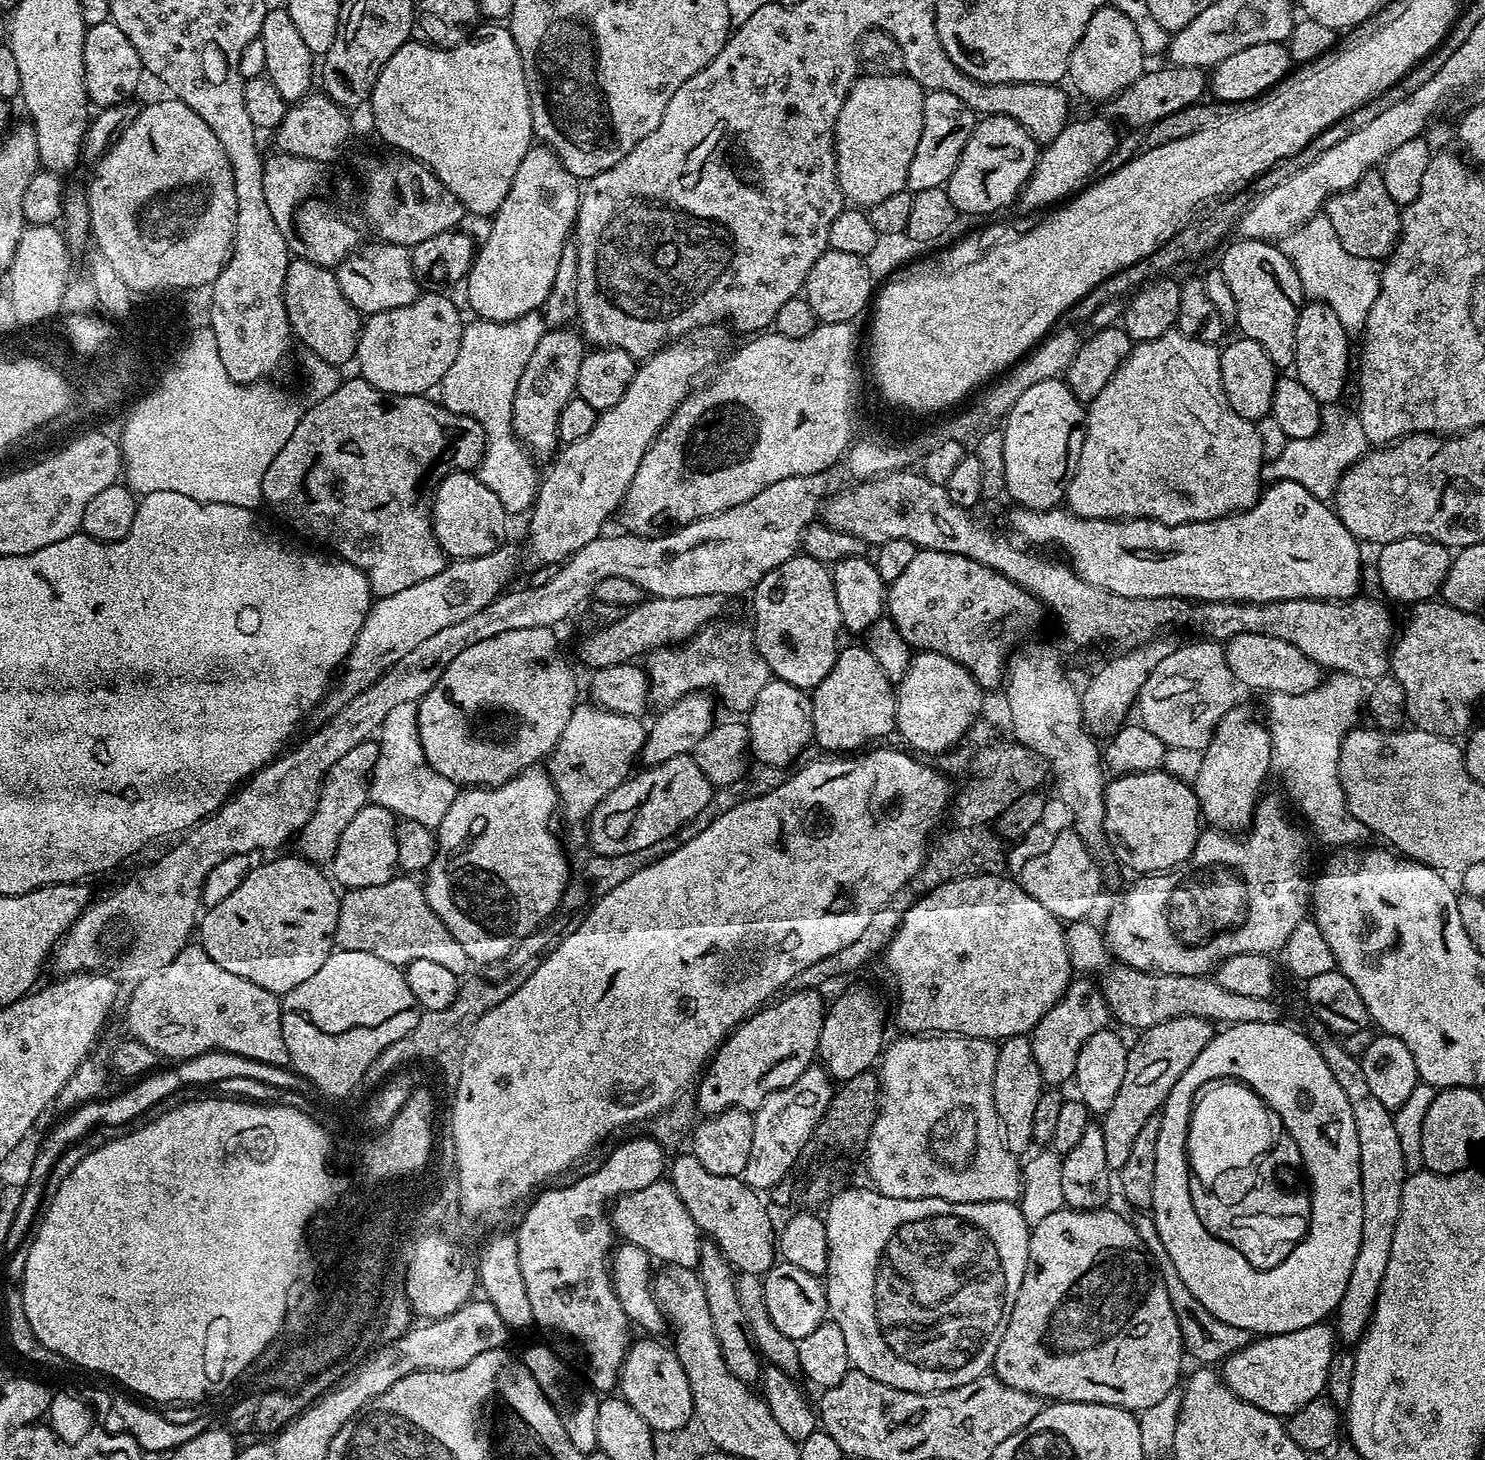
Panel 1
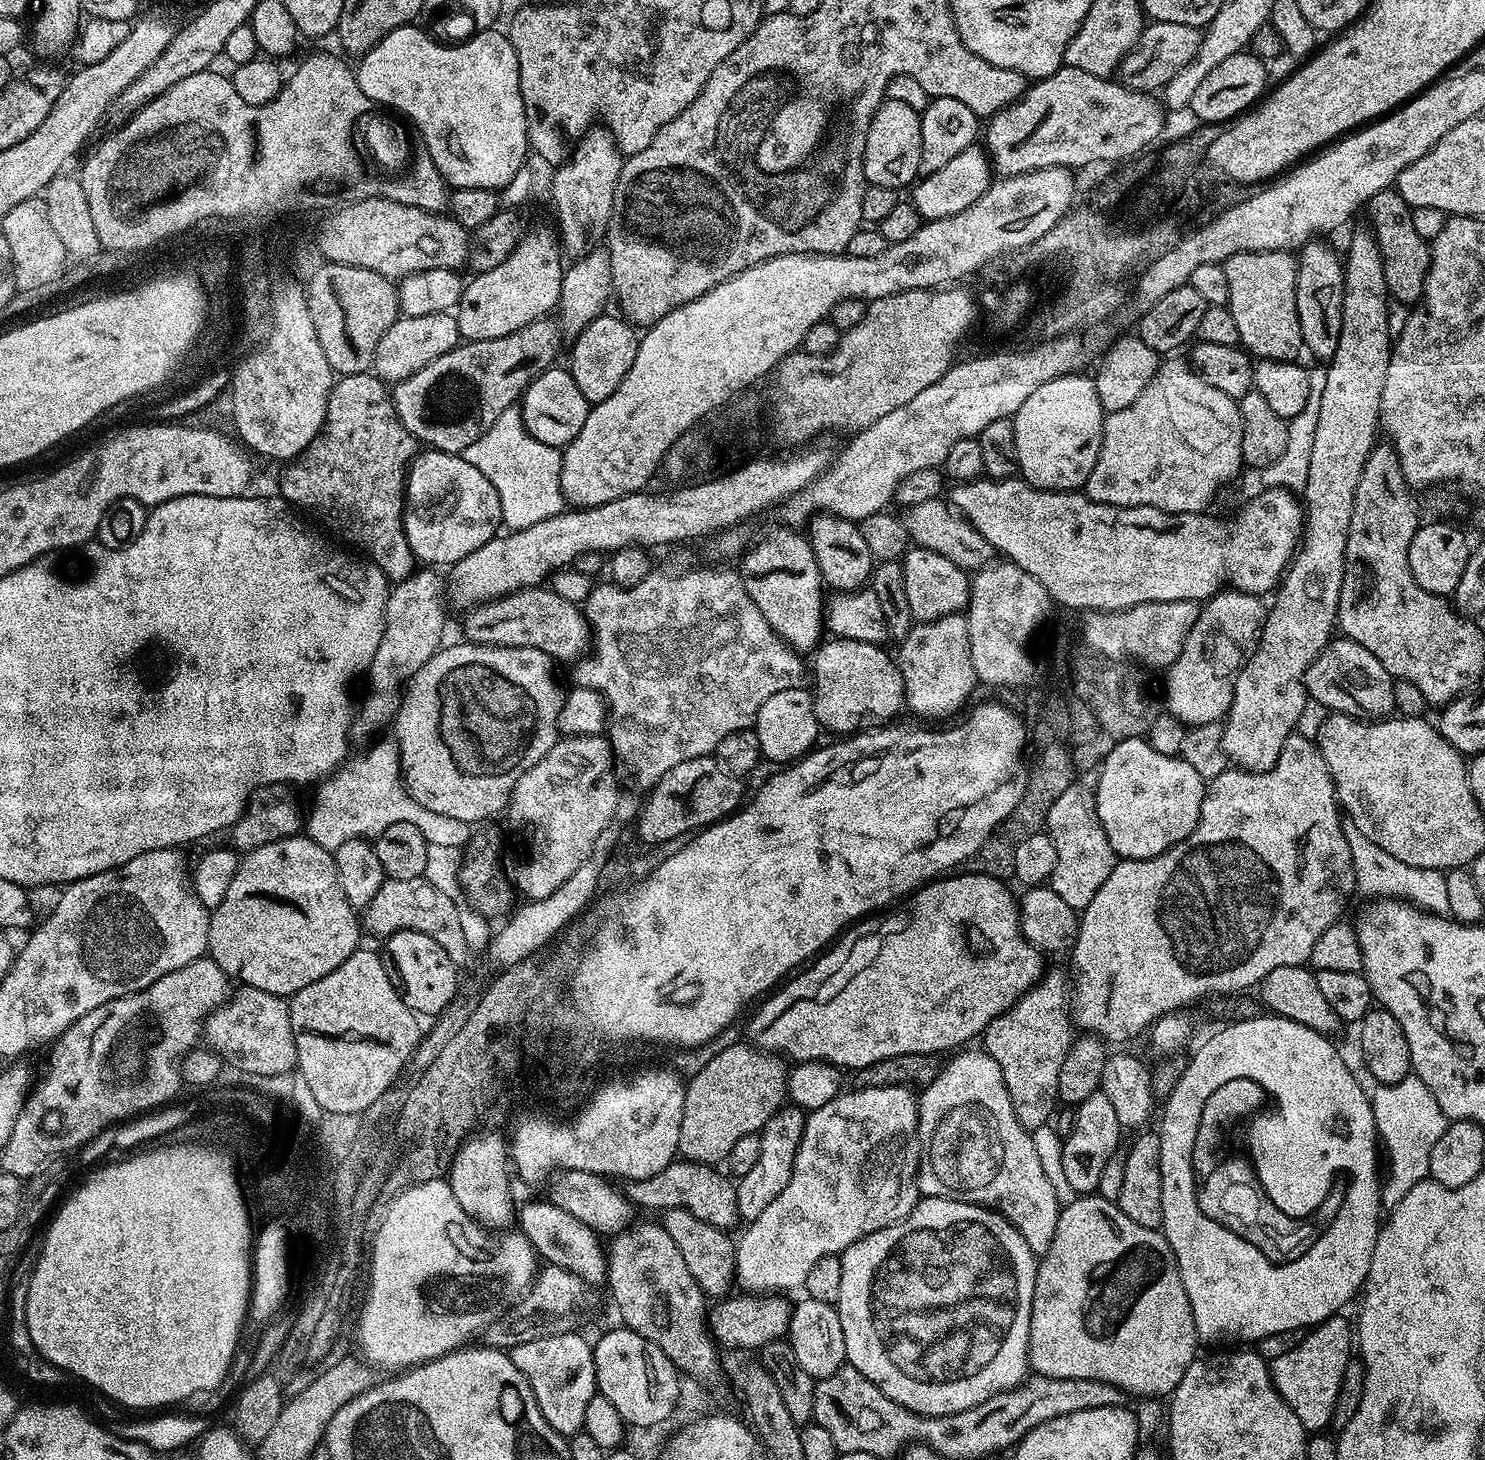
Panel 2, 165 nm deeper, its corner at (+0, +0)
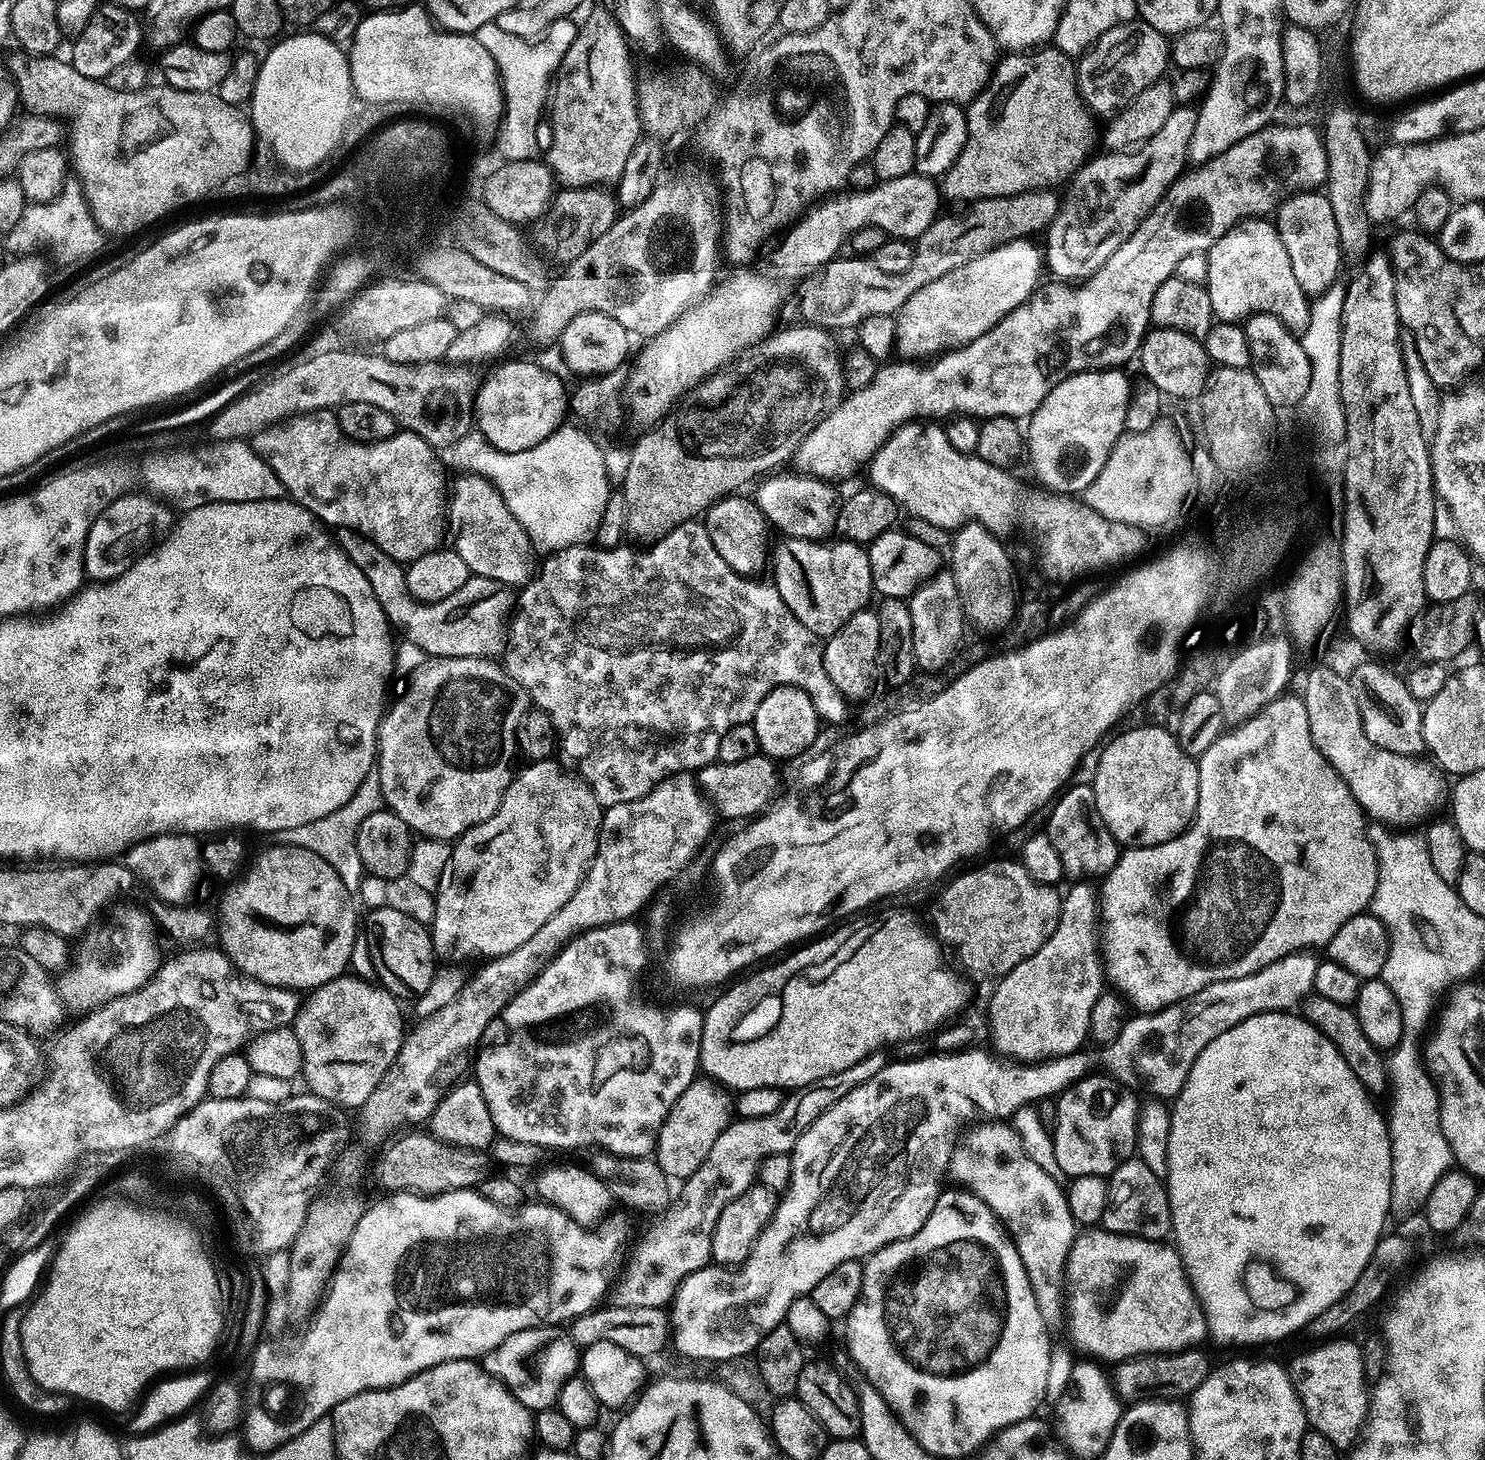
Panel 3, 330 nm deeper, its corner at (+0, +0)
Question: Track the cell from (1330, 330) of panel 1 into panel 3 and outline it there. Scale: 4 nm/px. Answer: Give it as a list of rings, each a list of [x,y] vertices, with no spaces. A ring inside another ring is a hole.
[[[1323,191],[1298,192],[1295,196],[1289,196],[1281,203],[1274,213],[1274,223],[1278,234],[1282,238],[1282,246],[1290,254],[1290,266],[1294,266],[1294,278],[1298,278],[1298,286],[1310,298],[1317,298],[1332,284],[1337,283],[1340,272],[1340,260],[1342,261],[1342,249],[1338,238],[1338,222],[1334,222],[1334,206],[1330,206],[1327,195]]]

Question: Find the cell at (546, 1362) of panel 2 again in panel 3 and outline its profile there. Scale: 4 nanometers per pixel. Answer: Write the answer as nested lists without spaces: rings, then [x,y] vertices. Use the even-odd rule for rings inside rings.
[[[556,1326],[518,1330],[518,1334],[510,1334],[510,1338],[506,1338],[494,1350],[486,1353],[482,1358],[482,1363],[487,1372],[492,1376],[497,1376],[514,1394],[514,1398],[522,1402],[522,1406],[526,1406],[535,1414],[553,1407],[560,1399],[562,1386],[566,1386],[566,1382],[577,1375],[578,1347],[567,1331]]]

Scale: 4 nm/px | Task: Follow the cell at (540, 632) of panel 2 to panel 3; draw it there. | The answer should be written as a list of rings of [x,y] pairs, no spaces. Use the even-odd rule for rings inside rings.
[[[341,528],[338,532],[338,543],[347,556],[360,567],[366,574],[382,610],[388,616],[389,625],[393,629],[404,631],[404,636],[416,648],[421,648],[425,657],[431,658],[441,656],[442,658],[478,658],[486,656],[489,658],[499,657],[499,652],[508,644],[508,619],[512,616],[512,592],[509,585],[498,580],[482,578],[481,576],[469,575],[468,581],[462,586],[462,590],[454,590],[450,598],[425,602],[415,600],[406,586],[406,571],[401,561],[390,558],[378,547],[374,541],[367,536],[351,528]]]

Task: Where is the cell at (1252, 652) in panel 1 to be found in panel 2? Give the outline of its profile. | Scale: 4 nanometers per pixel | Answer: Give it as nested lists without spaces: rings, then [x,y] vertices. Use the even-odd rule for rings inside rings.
[[[1336,638],[1308,667],[1304,676],[1304,687],[1308,689],[1309,697],[1326,710],[1376,722],[1393,715],[1393,679],[1386,666],[1382,666],[1382,662],[1378,662],[1378,658],[1374,658],[1374,654],[1366,650],[1366,646],[1358,646],[1358,642],[1347,638]]]

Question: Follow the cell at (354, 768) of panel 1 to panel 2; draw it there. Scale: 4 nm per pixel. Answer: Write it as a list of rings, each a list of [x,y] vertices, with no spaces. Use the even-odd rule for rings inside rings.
[[[424,566],[407,579],[391,585],[384,611],[382,642],[378,642],[378,650],[366,673],[368,697],[352,726],[355,739],[371,741],[387,729],[384,728],[387,724],[389,727],[395,721],[400,704],[404,701],[406,682],[418,674],[418,670],[422,670],[422,666],[426,666],[426,662],[430,662],[432,655],[442,647],[440,639],[444,636],[446,580],[436,572],[439,571]]]

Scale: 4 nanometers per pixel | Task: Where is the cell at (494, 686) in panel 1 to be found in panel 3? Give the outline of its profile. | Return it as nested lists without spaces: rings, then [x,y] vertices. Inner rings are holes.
[[[434,656],[423,661],[416,668],[416,673],[412,676],[412,681],[408,684],[408,689],[400,696],[400,701],[396,705],[389,707],[384,713],[383,720],[380,721],[380,738],[378,741],[378,776],[380,781],[378,787],[386,801],[387,807],[400,815],[402,822],[406,822],[413,833],[430,840],[455,841],[466,830],[486,822],[490,814],[494,814],[499,808],[506,790],[510,786],[514,775],[512,763],[516,760],[516,735],[525,723],[530,712],[530,692],[519,679],[516,680],[503,668],[496,664],[495,659],[479,656],[478,658],[442,658]]]

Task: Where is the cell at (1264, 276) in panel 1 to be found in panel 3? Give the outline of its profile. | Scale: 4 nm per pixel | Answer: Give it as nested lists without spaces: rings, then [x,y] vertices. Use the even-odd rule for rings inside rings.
[[[1249,218],[1235,224],[1208,251],[1208,283],[1212,315],[1220,322],[1243,322],[1250,316],[1261,312],[1270,314],[1281,320],[1288,329],[1302,334],[1306,326],[1310,326],[1310,297],[1298,286],[1298,278],[1294,278],[1294,266],[1290,266],[1290,254],[1286,246],[1282,246],[1282,238],[1278,234],[1275,223],[1268,218]]]

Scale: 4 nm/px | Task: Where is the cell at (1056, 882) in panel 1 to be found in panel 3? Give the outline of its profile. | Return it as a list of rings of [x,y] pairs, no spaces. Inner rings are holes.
[[[1073,783],[1059,793],[1050,811],[1046,816],[1046,835],[1054,842],[1058,858],[1062,858],[1065,877],[1072,882],[1088,882],[1093,879],[1091,876],[1107,876],[1118,862],[1122,848],[1110,834],[1106,822],[1102,822],[1102,814],[1098,814],[1092,785]]]

